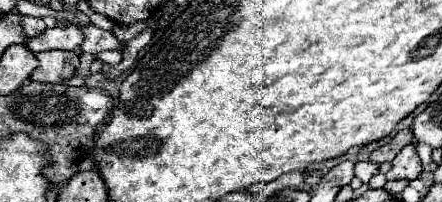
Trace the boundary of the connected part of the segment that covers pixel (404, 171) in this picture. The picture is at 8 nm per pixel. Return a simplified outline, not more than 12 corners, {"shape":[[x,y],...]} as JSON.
{"shape":[[409,143],[391,161],[387,179],[413,181],[423,167],[417,143]]}

